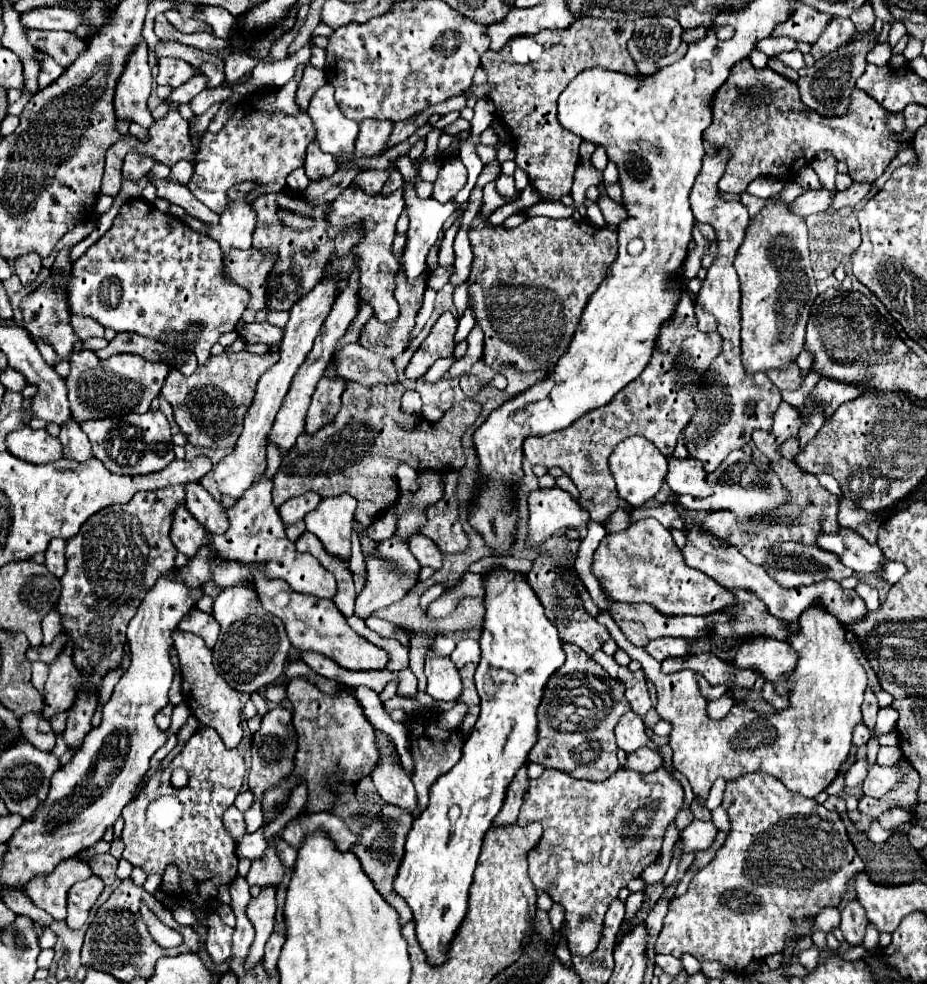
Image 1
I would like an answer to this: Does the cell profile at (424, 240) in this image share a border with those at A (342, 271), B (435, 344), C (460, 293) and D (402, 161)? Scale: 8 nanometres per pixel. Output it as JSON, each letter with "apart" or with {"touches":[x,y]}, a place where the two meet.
{"A":{"touches":[402,198]},"B":"apart","C":"apart","D":{"touches":[409,182]}}

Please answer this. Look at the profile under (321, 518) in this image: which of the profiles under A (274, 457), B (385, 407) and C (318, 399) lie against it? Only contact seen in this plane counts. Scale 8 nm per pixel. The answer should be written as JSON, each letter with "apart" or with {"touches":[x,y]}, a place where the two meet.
{"A":"apart","B":{"touches":[347,494]},"C":"apart"}

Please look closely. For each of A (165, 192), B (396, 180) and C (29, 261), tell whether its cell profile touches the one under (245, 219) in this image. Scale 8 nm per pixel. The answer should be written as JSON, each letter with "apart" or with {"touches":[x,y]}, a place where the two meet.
{"A":{"touches":[218,222]},"B":"apart","C":"apart"}

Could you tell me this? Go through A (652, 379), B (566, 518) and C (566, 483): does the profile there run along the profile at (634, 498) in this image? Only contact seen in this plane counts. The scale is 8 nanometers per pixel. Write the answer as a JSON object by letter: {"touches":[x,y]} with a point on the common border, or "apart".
{"A":{"touches":[611,471]},"B":"apart","C":"apart"}

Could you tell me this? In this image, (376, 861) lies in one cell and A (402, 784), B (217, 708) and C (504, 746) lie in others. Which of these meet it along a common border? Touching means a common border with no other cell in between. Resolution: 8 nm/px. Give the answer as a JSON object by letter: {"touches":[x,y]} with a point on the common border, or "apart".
{"A":{"touches":[398,807]},"B":"apart","C":{"touches":[396,872]}}

